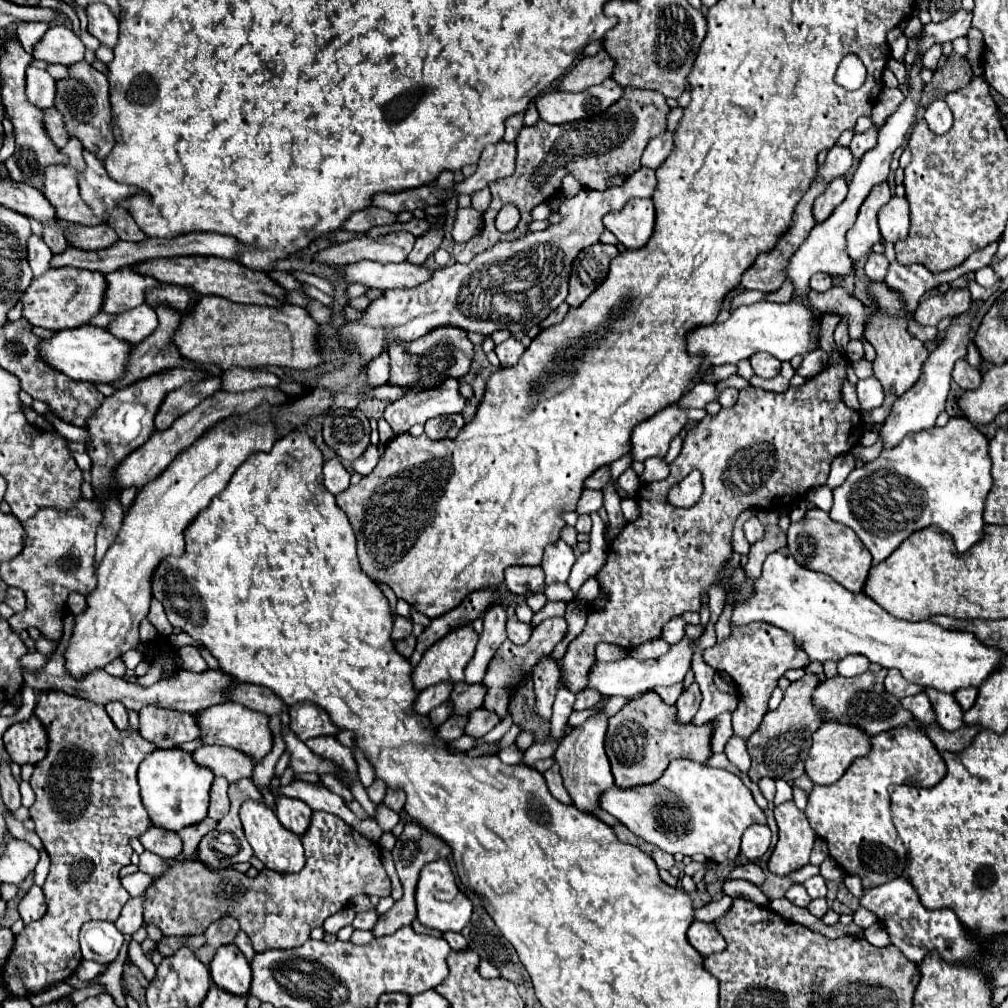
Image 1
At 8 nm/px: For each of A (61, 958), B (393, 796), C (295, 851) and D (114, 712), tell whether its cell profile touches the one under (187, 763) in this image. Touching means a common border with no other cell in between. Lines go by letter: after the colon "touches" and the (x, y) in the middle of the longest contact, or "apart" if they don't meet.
A: touches (139, 786)
B: apart
C: apart
D: apart

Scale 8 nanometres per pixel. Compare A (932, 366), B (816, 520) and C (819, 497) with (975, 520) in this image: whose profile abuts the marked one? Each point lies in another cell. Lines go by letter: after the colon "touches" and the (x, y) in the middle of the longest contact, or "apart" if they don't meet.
A: touches (907, 435)
B: touches (854, 533)
C: touches (832, 500)

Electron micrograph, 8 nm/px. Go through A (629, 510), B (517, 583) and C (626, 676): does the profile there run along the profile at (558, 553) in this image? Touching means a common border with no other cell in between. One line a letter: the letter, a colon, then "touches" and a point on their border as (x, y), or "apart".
A: apart
B: touches (543, 574)
C: apart

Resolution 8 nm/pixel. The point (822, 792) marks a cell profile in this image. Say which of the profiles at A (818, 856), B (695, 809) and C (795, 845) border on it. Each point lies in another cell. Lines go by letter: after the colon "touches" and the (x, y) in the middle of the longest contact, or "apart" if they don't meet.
A: touches (825, 844)
B: apart
C: touches (810, 824)

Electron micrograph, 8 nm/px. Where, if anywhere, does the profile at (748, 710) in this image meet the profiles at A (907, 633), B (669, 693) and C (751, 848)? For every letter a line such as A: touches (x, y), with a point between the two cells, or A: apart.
A: touches (782, 629)
B: apart
C: apart

